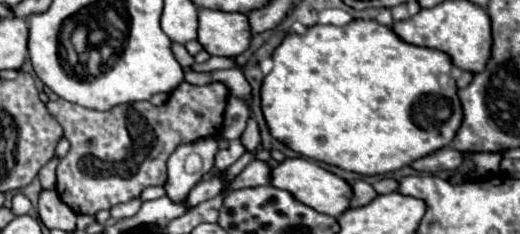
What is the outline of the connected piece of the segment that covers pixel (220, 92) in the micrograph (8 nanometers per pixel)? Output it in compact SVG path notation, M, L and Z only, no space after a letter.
M181 83L167 99L165 105L155 107L149 101L133 101L115 105L109 111L87 109L63 99L47 101L47 111L59 121L63 127L63 137L69 141L69 153L57 165L57 193L63 203L67 203L75 213L95 215L101 209L111 209L117 203L125 203L149 185L165 185L167 181L167 159L181 143L191 143L203 137L211 137L221 133L223 111L227 105L229 89L223 83L209 83L203 87Z

